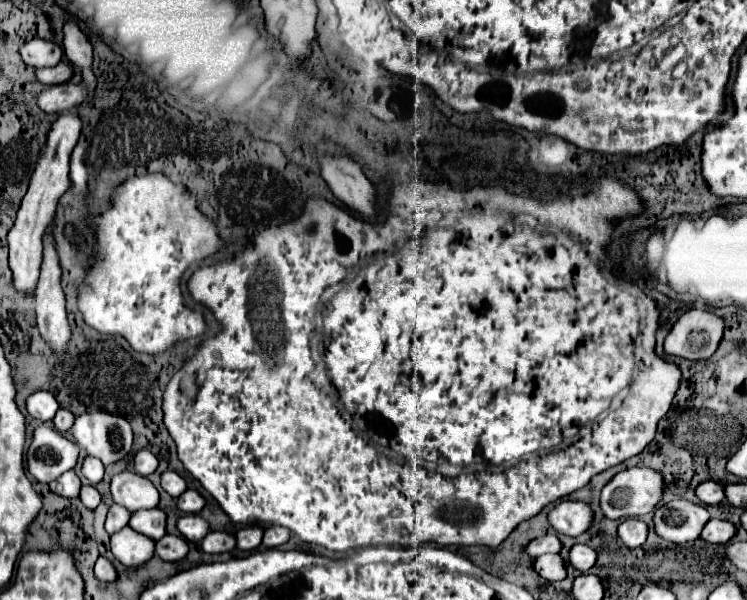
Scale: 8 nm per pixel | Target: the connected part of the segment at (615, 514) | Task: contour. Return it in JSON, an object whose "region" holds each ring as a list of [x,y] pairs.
{"region":[[[650,468],[618,472],[600,492],[600,510],[606,518],[636,518],[654,510],[664,490],[662,476]]]}

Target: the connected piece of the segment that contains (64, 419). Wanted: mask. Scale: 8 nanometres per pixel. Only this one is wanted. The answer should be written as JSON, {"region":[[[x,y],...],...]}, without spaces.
{"region":[[[60,408],[60,410],[56,412],[56,416],[54,416],[52,422],[54,422],[54,428],[56,428],[58,432],[66,432],[66,430],[70,430],[70,426],[74,424],[74,418],[76,418],[76,416],[74,416],[70,410],[62,410],[62,408]]]}

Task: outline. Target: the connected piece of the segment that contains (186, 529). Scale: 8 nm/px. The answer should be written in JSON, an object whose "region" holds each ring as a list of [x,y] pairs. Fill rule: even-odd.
{"region":[[[186,514],[182,518],[178,518],[178,530],[180,534],[188,540],[188,542],[200,542],[206,534],[208,534],[208,524],[206,520],[202,520],[196,514]]]}

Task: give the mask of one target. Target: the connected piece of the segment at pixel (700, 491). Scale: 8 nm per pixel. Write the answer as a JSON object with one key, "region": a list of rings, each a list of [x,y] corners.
{"region":[[[702,482],[696,486],[696,498],[704,504],[720,504],[724,500],[724,486],[718,482]]]}

